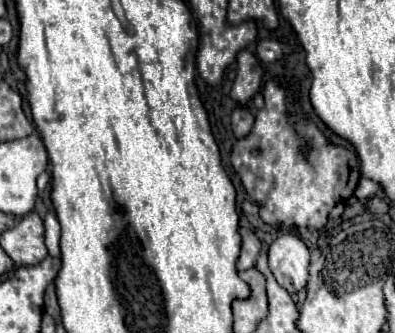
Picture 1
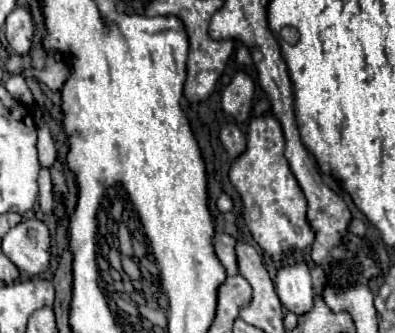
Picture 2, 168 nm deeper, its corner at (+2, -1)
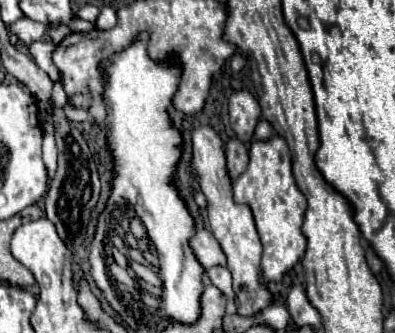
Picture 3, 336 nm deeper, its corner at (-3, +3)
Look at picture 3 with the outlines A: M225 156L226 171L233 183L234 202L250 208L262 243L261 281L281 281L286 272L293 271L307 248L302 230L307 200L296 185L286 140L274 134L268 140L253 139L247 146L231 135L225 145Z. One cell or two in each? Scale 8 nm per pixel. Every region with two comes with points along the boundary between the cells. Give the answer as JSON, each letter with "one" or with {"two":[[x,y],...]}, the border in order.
{"A":{"two":[[248,146],[246,167],[233,183]]}}

